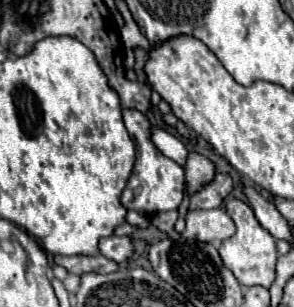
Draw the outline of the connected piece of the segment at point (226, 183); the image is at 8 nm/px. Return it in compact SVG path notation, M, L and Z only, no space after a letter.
M216 173L214 179L208 185L204 185L196 197L190 199L190 209L194 211L194 209L214 209L214 207L220 207L224 203L224 199L230 195L230 191L232 191L230 175Z

